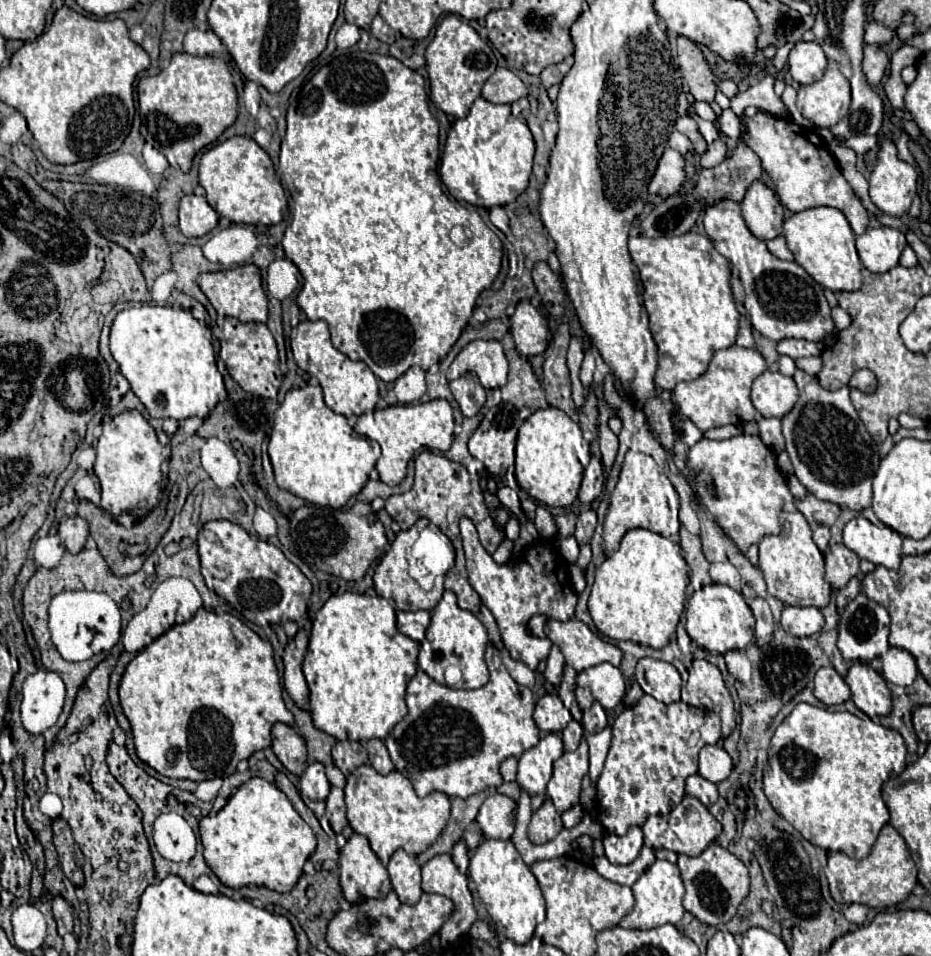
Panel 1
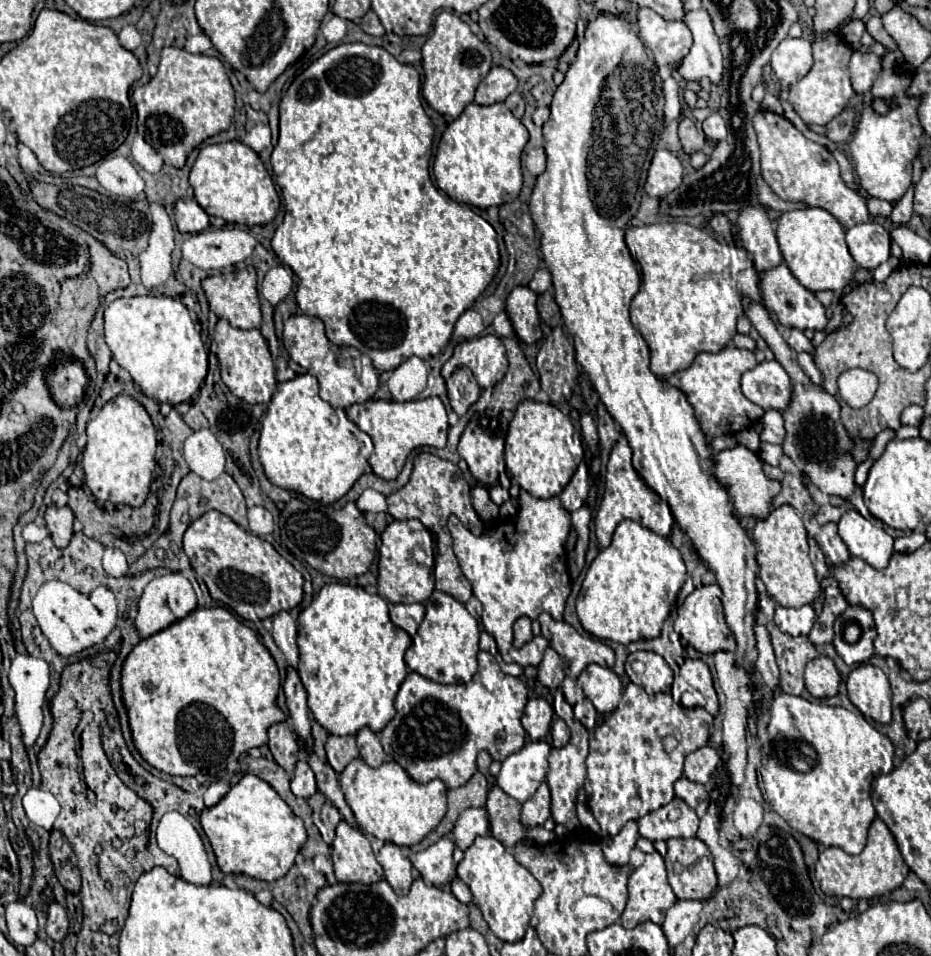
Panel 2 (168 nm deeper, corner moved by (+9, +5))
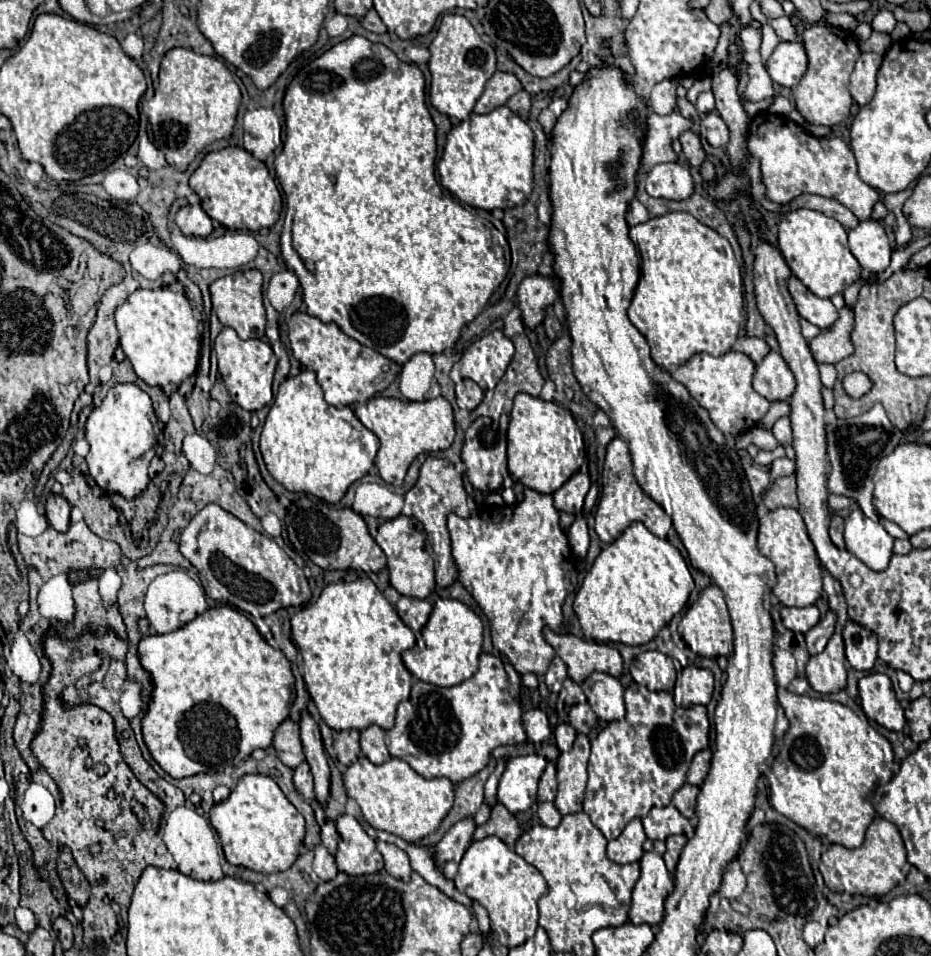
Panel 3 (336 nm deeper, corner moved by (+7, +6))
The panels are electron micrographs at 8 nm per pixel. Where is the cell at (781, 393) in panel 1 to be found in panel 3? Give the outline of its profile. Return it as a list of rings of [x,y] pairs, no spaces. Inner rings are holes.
[[[770,352],[754,372],[754,390],[774,400],[788,400],[794,392],[794,374],[788,368],[786,360],[778,352]]]

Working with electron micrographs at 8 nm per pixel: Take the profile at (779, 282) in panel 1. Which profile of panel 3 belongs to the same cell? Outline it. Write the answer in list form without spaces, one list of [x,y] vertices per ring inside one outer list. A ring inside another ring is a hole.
[[[792,276],[788,280],[788,290],[790,290],[792,298],[794,298],[798,314],[802,318],[806,318],[808,322],[812,322],[814,326],[828,328],[838,318],[838,310],[834,308],[834,304],[828,298],[814,296],[796,276]]]

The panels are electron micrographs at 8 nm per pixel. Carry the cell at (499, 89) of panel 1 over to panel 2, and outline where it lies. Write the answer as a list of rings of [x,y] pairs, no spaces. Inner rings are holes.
[[[494,65],[490,73],[482,79],[482,83],[476,89],[476,103],[478,105],[492,105],[498,101],[504,101],[510,93],[514,93],[518,87],[518,81],[514,73],[510,73],[504,67]]]

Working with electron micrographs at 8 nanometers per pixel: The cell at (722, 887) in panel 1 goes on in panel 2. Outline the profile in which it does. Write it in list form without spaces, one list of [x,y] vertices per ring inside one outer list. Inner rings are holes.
[[[698,837],[692,839],[670,839],[666,853],[666,869],[668,881],[678,899],[694,899],[708,901],[716,893],[716,871],[712,865],[712,853],[708,853],[708,845]]]

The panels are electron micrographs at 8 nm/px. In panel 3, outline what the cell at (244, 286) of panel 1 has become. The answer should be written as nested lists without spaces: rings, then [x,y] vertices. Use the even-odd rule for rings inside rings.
[[[238,270],[230,276],[218,278],[210,286],[212,294],[212,308],[218,314],[218,320],[222,326],[228,326],[236,330],[236,334],[242,340],[250,338],[262,338],[264,336],[264,326],[266,326],[266,312],[262,304],[262,274],[260,270]]]

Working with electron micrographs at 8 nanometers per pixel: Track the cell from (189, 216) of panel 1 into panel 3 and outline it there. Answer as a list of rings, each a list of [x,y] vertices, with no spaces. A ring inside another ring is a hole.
[[[200,204],[196,206],[184,206],[178,210],[176,214],[176,226],[186,234],[186,236],[210,236],[212,234],[212,220],[210,216],[200,208]]]

